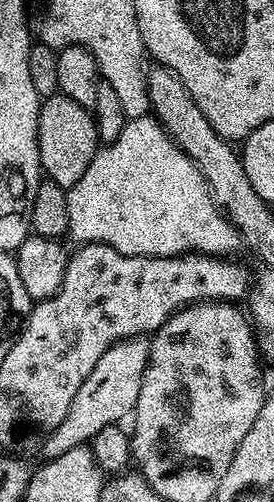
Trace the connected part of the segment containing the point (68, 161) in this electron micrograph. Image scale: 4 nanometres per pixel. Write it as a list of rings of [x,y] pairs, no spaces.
[[[61,93],[50,94],[48,98],[42,99],[39,104],[39,164],[42,173],[50,181],[56,182],[61,187],[70,188],[85,176],[85,168],[93,160],[96,150],[101,143],[99,133],[95,127],[95,119],[88,107],[77,104],[77,100],[69,100],[69,96]]]

